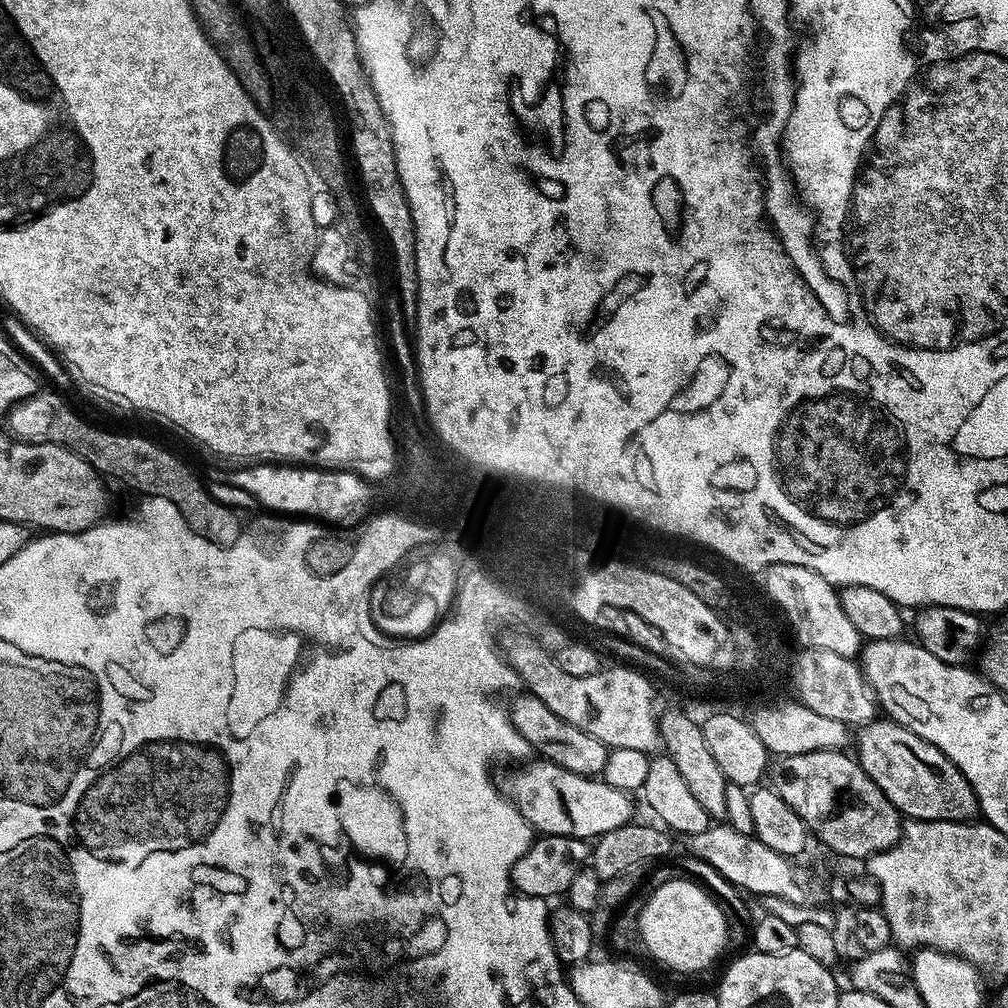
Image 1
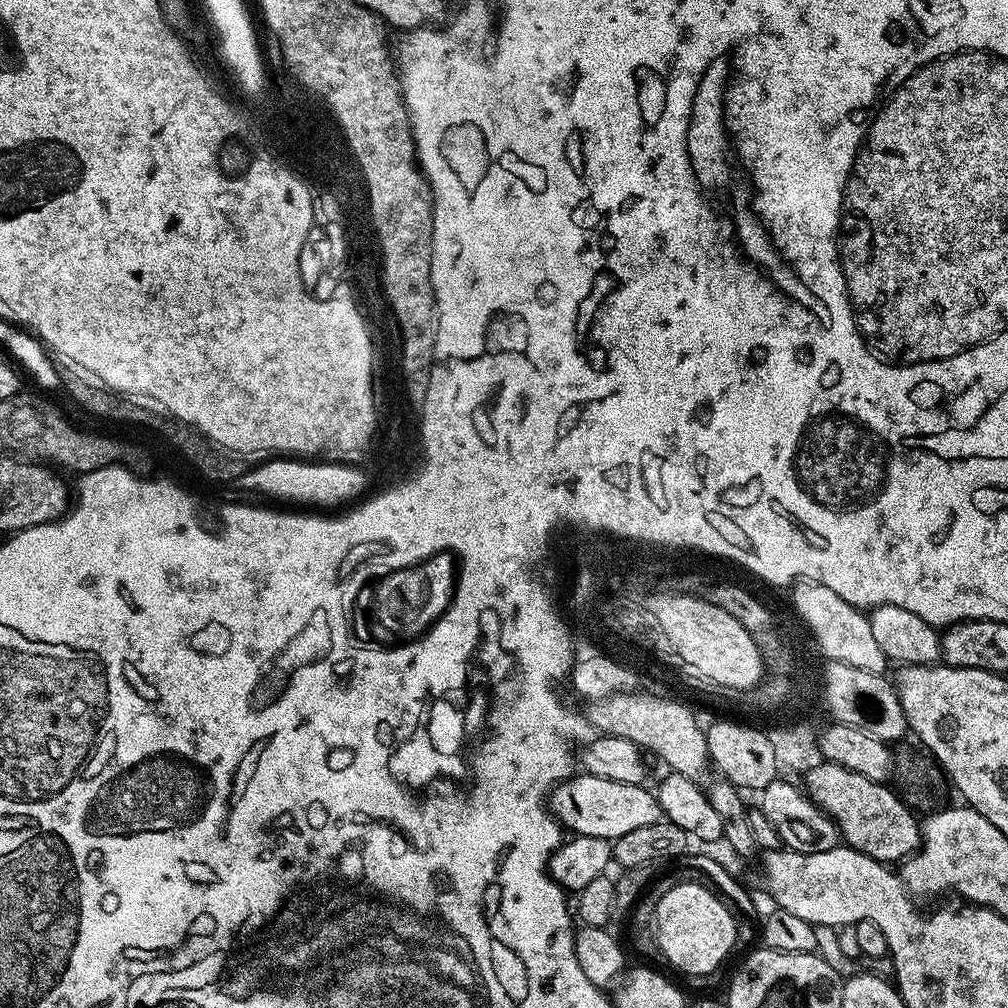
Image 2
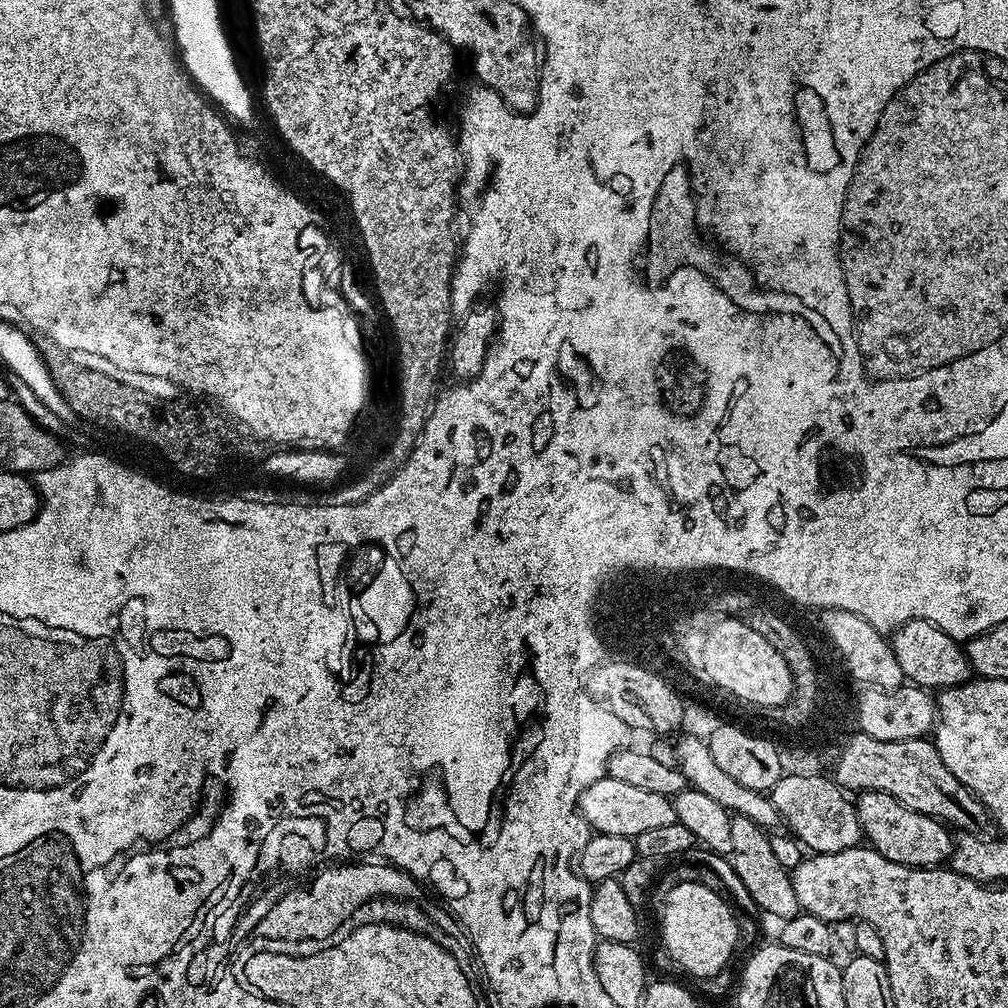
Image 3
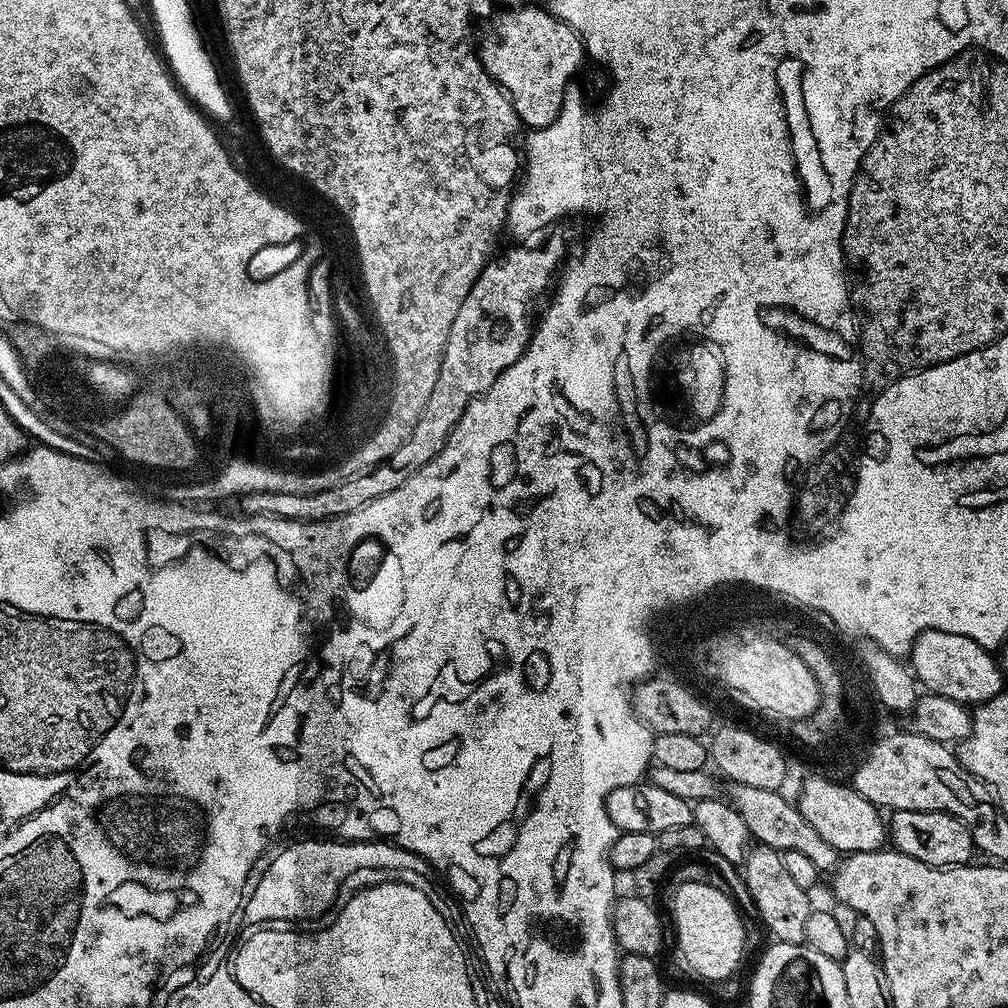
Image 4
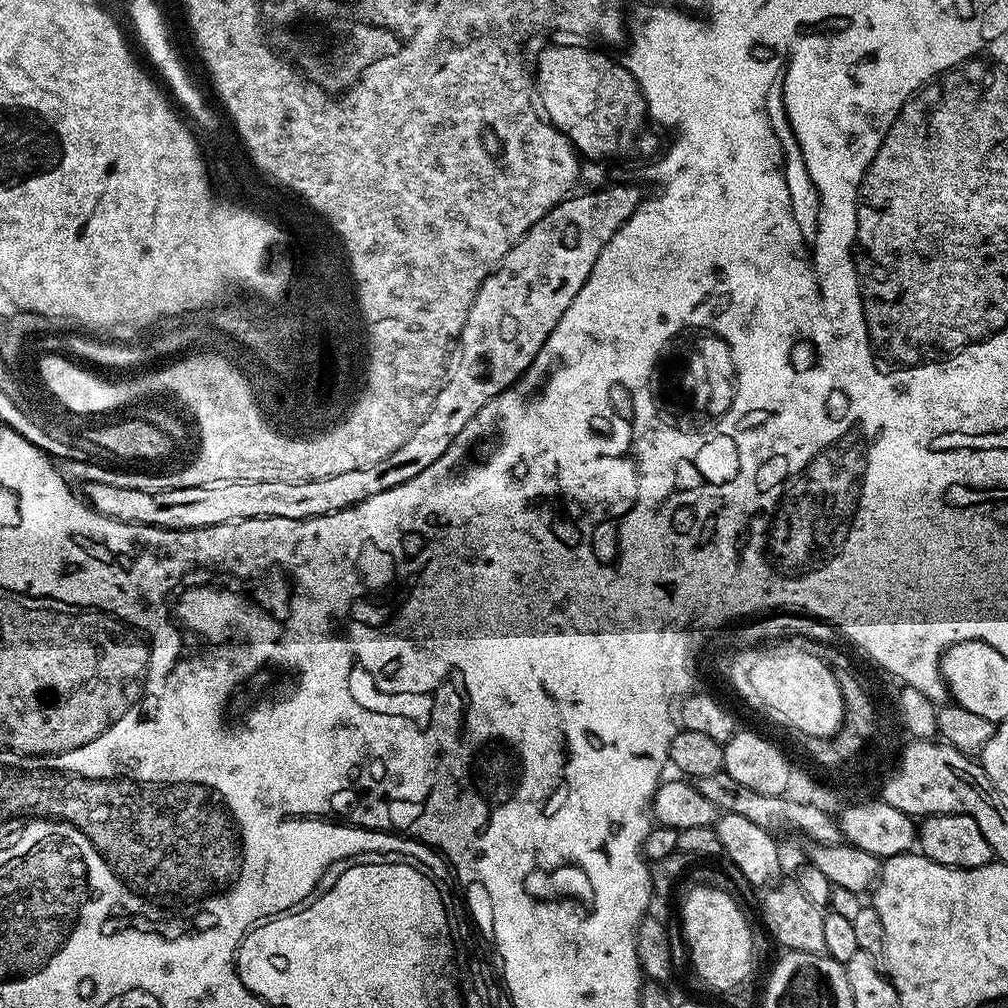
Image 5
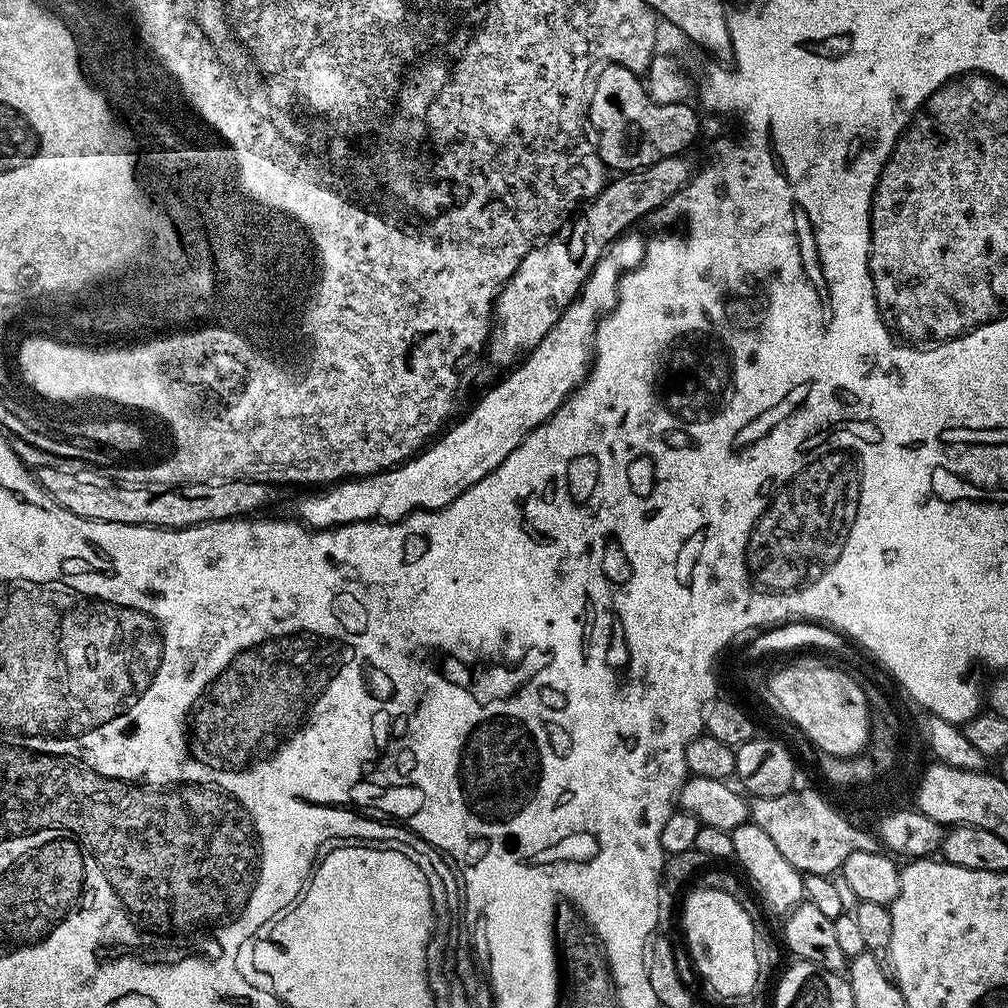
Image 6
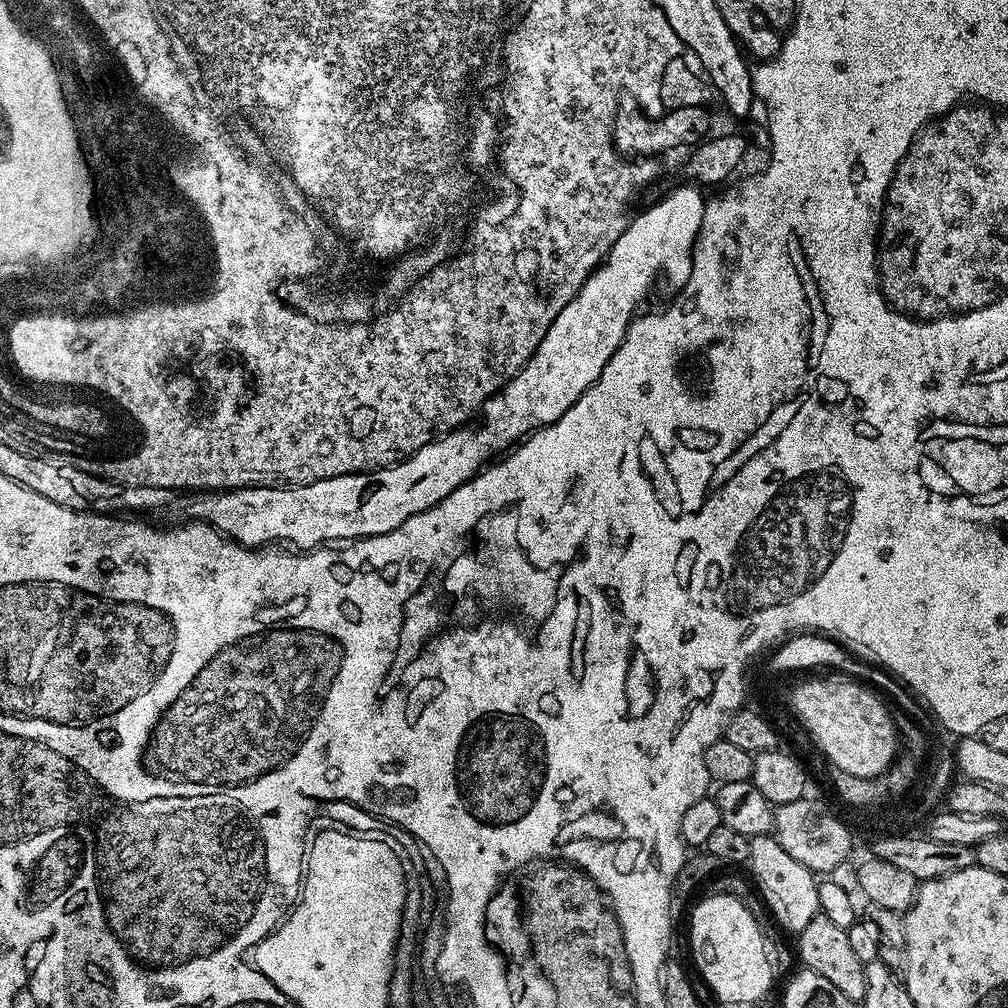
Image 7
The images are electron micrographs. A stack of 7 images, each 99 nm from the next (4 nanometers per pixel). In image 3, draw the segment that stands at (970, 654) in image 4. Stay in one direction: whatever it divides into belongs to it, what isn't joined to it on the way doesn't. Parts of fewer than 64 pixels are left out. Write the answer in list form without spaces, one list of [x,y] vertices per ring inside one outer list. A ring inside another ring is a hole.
[[[925,620],[906,622],[891,633],[890,643],[894,650],[894,658],[898,658],[898,666],[902,666],[905,681],[915,684],[917,688],[943,690],[973,679],[972,666],[961,641],[943,632],[936,624]]]

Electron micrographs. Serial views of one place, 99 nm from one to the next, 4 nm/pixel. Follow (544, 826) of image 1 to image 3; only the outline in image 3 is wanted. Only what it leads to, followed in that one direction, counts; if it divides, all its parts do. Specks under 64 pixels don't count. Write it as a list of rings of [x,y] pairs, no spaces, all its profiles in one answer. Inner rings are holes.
[[[605,775],[580,795],[580,814],[599,834],[622,834],[636,837],[642,830],[654,830],[654,826],[670,826],[676,823],[676,806],[669,797],[642,790],[642,786],[629,786]]]

